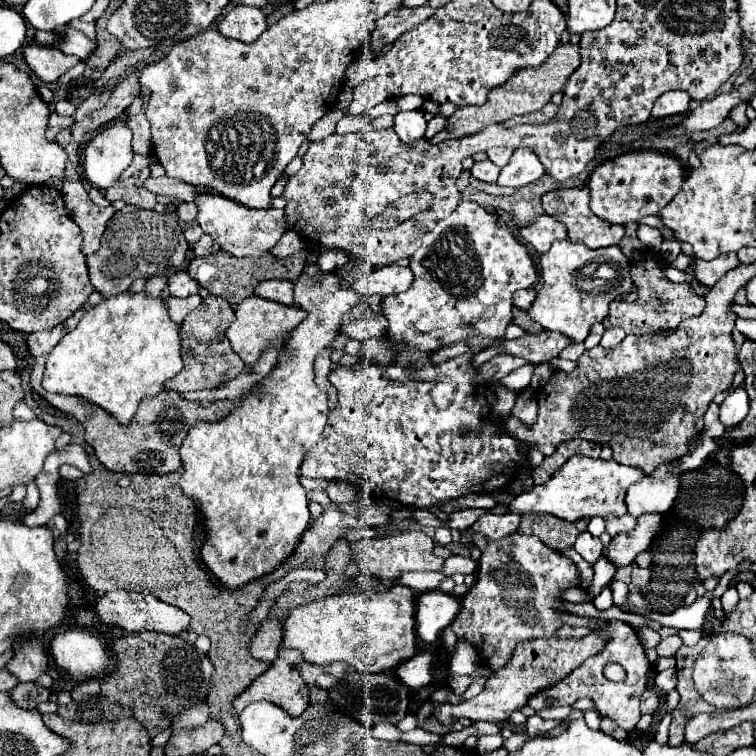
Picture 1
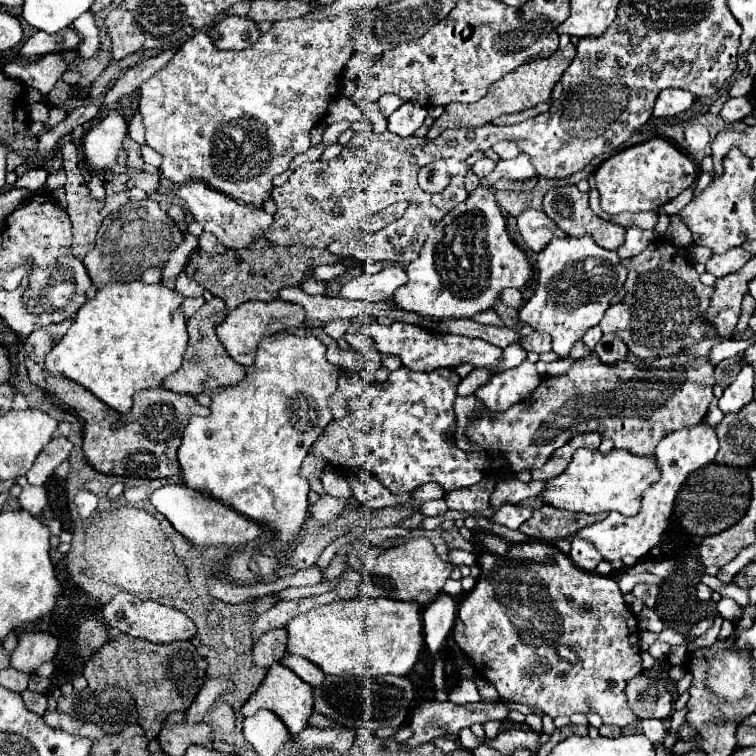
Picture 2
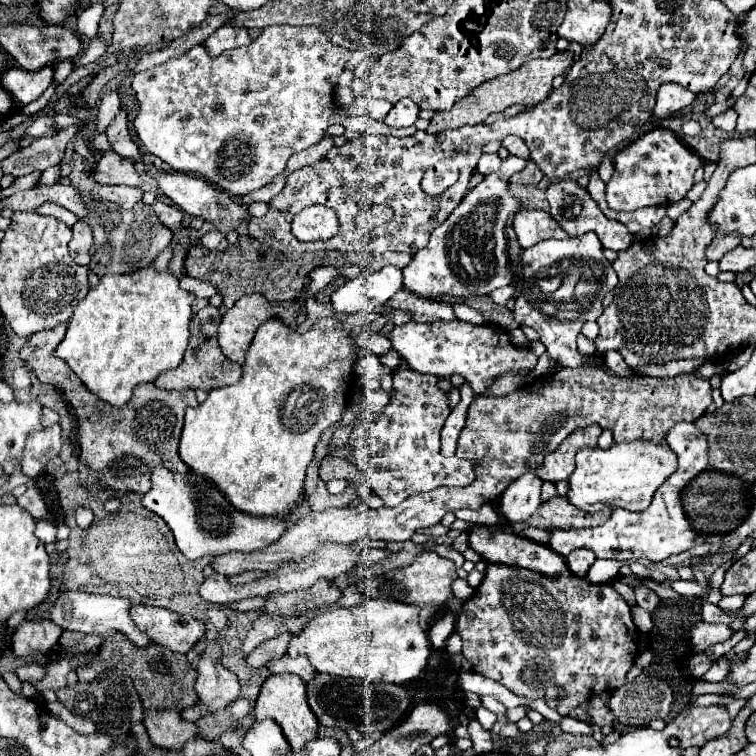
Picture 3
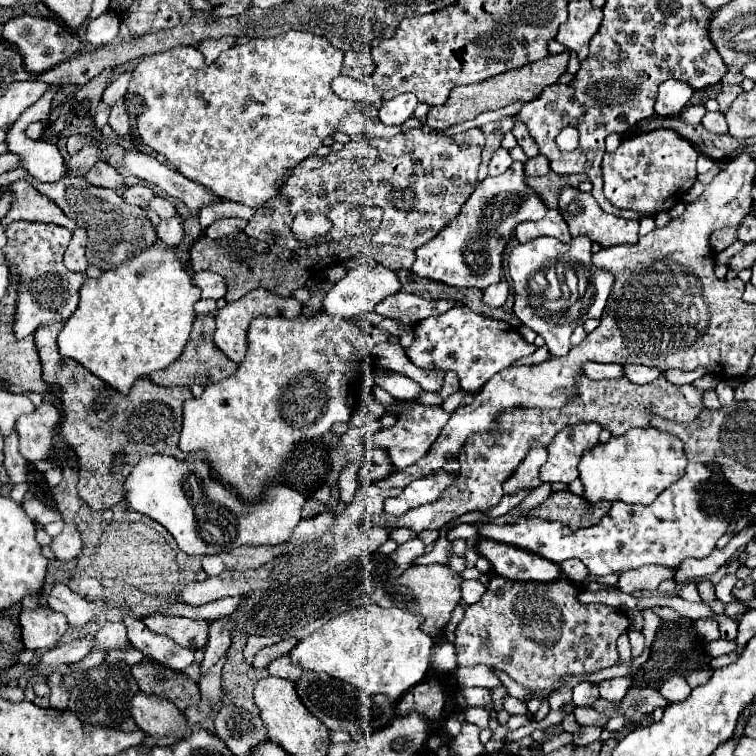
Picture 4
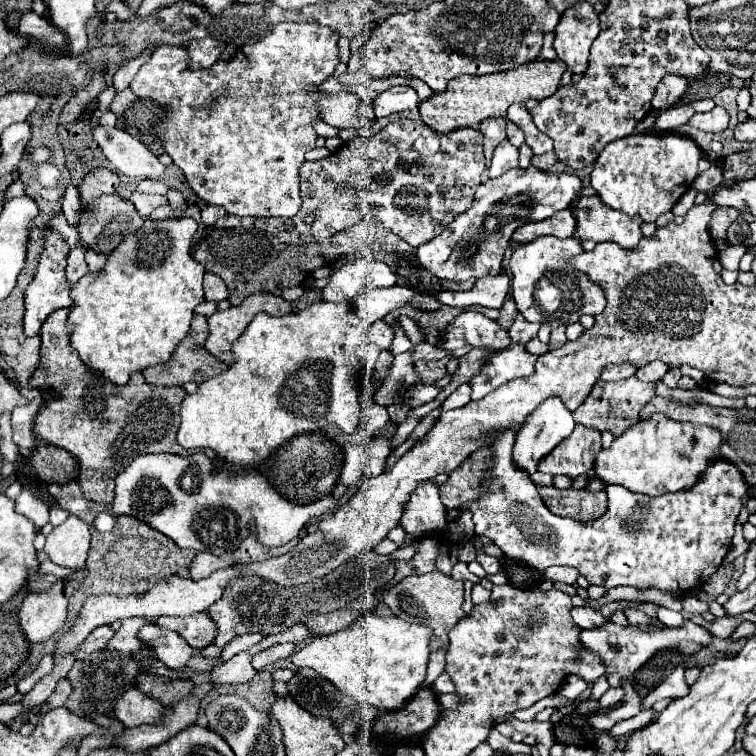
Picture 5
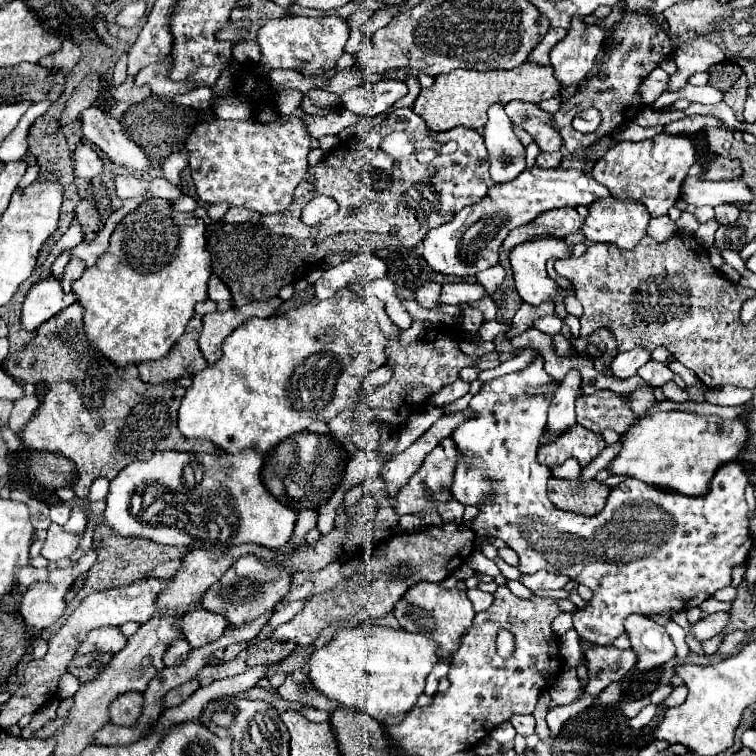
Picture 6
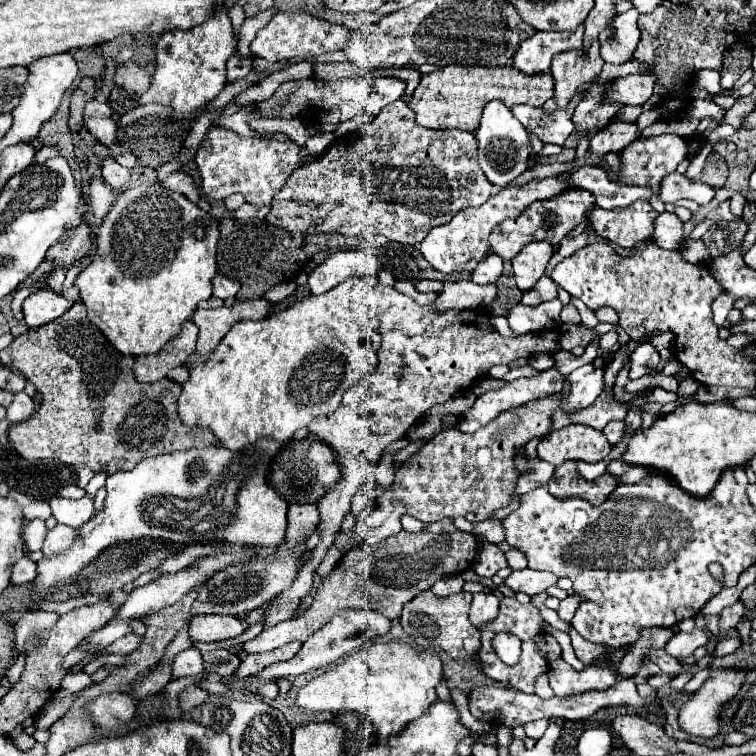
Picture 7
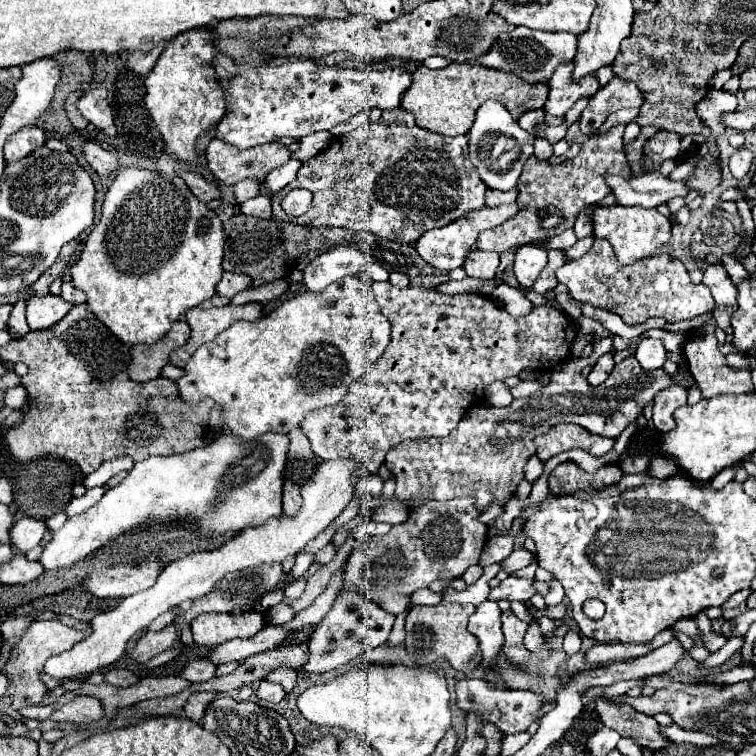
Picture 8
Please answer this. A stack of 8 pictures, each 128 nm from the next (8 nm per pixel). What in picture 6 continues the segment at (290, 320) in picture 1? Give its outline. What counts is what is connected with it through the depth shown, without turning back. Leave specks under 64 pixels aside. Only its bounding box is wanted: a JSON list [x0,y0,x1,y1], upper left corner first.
[200,298,282,364]

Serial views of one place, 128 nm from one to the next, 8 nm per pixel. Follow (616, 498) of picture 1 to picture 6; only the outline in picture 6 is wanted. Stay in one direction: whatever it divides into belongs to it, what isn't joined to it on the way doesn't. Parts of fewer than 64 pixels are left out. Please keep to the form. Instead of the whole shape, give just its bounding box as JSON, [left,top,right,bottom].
[606,410,748,496]

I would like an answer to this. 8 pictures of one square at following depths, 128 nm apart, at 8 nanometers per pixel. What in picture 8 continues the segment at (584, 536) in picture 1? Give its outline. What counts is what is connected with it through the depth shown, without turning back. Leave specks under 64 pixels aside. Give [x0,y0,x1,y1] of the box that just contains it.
[490,576,536,602]

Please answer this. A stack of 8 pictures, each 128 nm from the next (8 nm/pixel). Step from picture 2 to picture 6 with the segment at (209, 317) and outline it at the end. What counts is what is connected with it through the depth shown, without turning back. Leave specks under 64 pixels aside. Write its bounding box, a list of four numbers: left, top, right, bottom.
[138,316,208,384]

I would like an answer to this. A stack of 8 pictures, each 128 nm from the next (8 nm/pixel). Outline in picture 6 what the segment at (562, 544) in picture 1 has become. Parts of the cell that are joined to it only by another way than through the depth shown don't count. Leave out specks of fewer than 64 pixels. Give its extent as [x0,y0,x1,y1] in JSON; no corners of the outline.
[548,480,610,516]

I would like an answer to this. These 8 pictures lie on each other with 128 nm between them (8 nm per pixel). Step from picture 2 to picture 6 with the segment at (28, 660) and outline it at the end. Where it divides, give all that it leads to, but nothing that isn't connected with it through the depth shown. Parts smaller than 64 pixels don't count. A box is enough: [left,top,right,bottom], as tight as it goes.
[20,546,96,632]

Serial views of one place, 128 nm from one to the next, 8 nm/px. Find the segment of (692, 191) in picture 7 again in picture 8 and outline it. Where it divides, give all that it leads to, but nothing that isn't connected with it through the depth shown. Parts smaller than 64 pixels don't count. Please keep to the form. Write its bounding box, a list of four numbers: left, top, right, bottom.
[604,172,692,208]

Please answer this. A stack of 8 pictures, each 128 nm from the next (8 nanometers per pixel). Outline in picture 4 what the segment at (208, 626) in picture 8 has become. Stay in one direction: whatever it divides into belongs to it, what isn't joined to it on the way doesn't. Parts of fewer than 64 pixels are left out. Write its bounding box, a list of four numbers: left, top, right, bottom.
[142,612,208,650]

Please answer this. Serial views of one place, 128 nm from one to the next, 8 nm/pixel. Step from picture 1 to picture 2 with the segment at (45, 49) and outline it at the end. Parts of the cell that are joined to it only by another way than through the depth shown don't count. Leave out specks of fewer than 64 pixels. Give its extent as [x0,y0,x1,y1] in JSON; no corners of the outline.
[4,54,68,92]

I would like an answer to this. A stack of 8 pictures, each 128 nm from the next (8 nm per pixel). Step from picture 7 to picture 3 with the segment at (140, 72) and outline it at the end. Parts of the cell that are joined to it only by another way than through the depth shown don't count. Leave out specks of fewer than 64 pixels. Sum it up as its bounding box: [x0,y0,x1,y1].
[106,110,142,162]

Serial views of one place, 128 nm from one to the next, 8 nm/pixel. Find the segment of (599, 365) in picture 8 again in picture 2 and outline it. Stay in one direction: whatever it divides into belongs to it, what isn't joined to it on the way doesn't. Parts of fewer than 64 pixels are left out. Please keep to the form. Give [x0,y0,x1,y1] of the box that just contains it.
[490,504,532,530]

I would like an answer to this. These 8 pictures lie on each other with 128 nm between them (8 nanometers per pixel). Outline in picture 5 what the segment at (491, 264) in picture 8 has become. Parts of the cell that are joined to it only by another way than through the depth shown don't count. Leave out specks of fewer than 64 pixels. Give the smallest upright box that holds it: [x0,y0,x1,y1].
[352,274,508,324]

